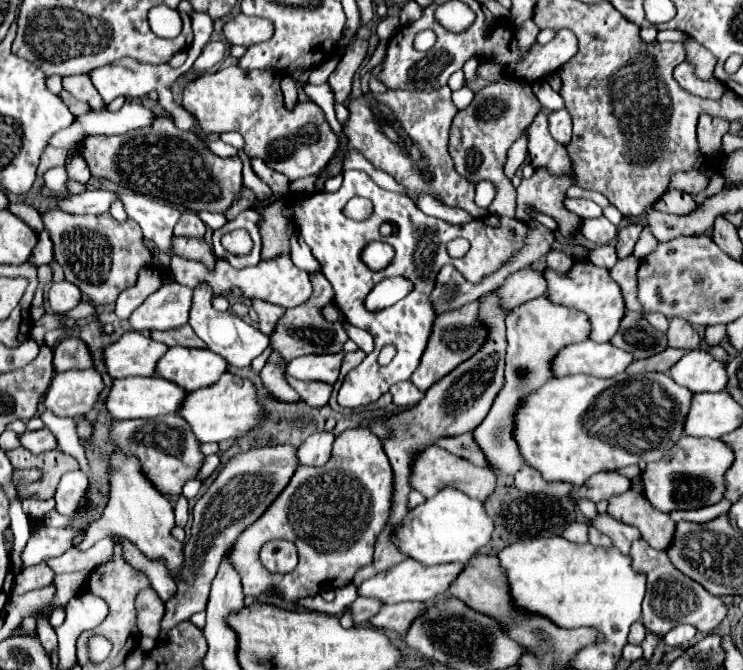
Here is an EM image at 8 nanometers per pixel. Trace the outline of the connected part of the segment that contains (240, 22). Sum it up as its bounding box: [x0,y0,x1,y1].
[224,14,272,48]

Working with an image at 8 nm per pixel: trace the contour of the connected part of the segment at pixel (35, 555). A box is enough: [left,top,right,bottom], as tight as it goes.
[22,526,82,566]

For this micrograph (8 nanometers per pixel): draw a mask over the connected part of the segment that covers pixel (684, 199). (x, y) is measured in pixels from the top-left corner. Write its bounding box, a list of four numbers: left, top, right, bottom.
[654,190,696,214]

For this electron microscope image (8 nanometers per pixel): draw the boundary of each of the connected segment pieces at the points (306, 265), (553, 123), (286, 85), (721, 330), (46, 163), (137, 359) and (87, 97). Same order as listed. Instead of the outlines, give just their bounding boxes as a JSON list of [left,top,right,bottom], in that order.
[[290,234,320,274],[548,110,572,146],[282,78,298,104],[706,326,726,346],[38,146,66,176],[104,330,166,378],[64,74,106,110]]

